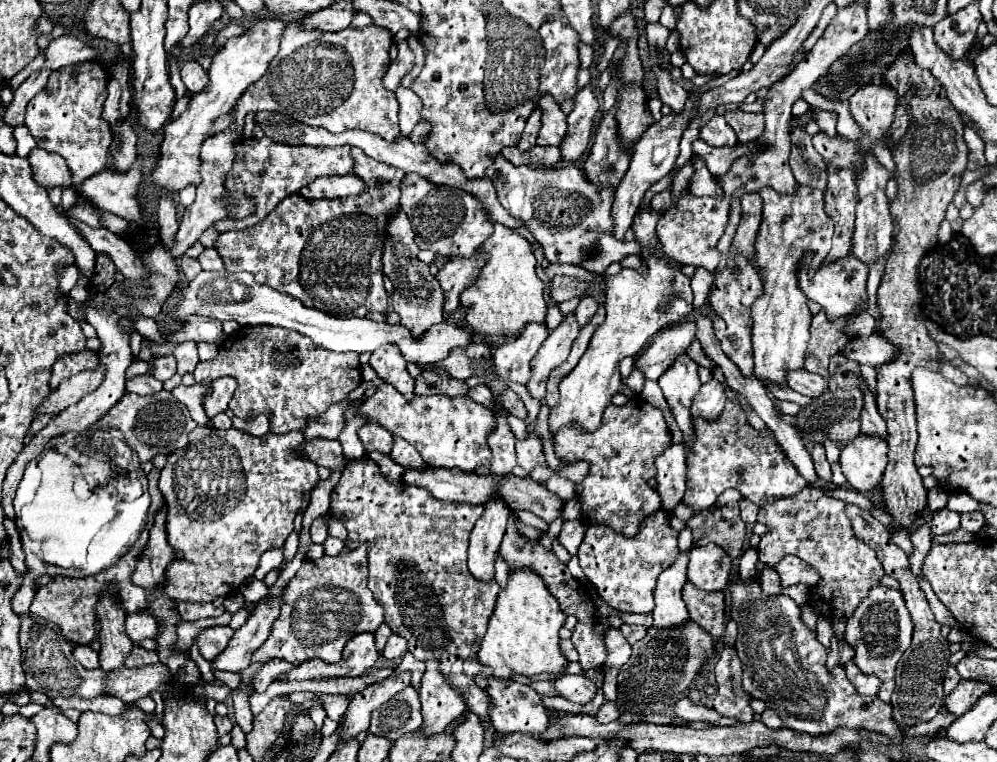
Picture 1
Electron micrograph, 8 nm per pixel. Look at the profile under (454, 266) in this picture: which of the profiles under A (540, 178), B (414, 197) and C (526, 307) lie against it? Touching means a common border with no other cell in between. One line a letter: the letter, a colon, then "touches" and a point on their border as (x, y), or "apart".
A: apart
B: touches (463, 257)
C: touches (475, 278)

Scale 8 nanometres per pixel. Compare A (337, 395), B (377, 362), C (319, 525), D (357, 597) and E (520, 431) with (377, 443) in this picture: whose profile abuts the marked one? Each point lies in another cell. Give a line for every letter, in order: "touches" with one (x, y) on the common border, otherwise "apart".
A: apart
B: apart
C: apart
D: apart
E: apart

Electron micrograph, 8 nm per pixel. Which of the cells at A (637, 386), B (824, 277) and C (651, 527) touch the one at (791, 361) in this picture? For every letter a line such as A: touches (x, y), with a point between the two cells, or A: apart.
A: apart
B: touches (799, 280)
C: apart

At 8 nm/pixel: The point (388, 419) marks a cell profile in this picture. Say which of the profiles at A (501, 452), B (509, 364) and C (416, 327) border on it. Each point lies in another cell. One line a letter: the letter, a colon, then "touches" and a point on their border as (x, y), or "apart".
A: touches (487, 438)
B: apart
C: apart

